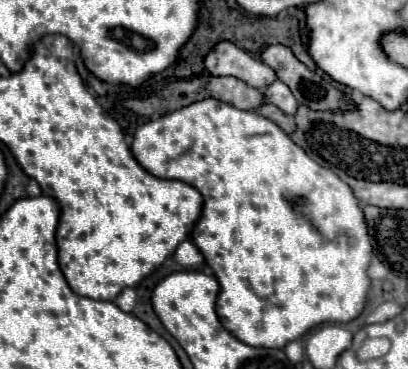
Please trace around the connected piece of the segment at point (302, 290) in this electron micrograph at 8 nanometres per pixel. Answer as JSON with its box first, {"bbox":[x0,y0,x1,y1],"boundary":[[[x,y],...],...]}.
{"bbox":[131,99,371,349],"boundary":[[[203,99],[203,101],[195,101],[195,103],[187,105],[187,107],[181,107],[181,109],[173,111],[173,113],[167,113],[167,115],[159,117],[157,121],[149,121],[149,123],[141,125],[135,131],[131,153],[139,161],[139,165],[143,169],[147,169],[151,175],[155,175],[159,179],[179,179],[179,181],[185,181],[185,183],[189,183],[193,187],[201,187],[201,183],[213,183],[213,187],[209,187],[209,191],[213,191],[213,195],[209,195],[209,199],[203,199],[203,211],[201,211],[201,217],[199,217],[197,225],[191,231],[191,241],[203,253],[205,263],[213,269],[213,273],[215,273],[215,277],[219,281],[221,291],[219,291],[217,305],[215,305],[219,321],[239,341],[243,341],[243,343],[247,343],[251,347],[283,349],[289,341],[299,339],[311,327],[315,327],[319,323],[327,323],[327,321],[347,323],[347,321],[355,319],[363,311],[365,297],[367,297],[367,291],[369,291],[369,277],[367,277],[365,269],[367,269],[367,265],[371,261],[371,243],[369,243],[367,229],[363,227],[365,219],[361,215],[359,201],[349,191],[349,187],[343,185],[341,179],[337,179],[337,175],[331,169],[313,163],[313,159],[309,159],[309,155],[305,155],[305,151],[301,151],[301,147],[297,147],[289,139],[289,135],[283,133],[273,121],[257,115],[255,111],[241,111],[241,109],[235,109],[233,105],[221,103],[217,99]]]}

